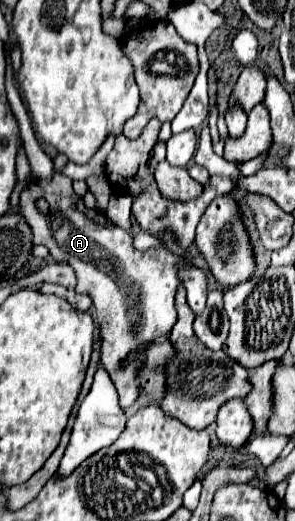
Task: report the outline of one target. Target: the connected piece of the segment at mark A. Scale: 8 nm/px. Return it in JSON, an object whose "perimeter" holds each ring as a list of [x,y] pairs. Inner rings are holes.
{"perimeter":[[[55,173],[55,177],[51,177],[51,181],[45,179],[37,179],[33,183],[29,183],[21,195],[19,195],[19,215],[29,223],[31,231],[33,231],[33,245],[45,245],[51,253],[51,257],[55,261],[65,261],[69,263],[77,277],[79,277],[79,285],[77,285],[77,293],[87,293],[93,299],[93,305],[97,309],[97,321],[99,321],[99,335],[101,335],[101,365],[105,367],[105,371],[109,373],[111,381],[117,387],[119,399],[121,399],[121,407],[127,409],[131,407],[137,397],[139,397],[139,387],[137,387],[137,371],[141,367],[141,363],[145,363],[145,347],[149,343],[153,343],[155,339],[161,339],[165,335],[171,333],[173,323],[177,321],[177,311],[175,311],[175,291],[181,285],[179,277],[177,277],[177,269],[179,265],[191,265],[187,259],[175,257],[171,255],[167,249],[163,247],[153,247],[147,251],[137,251],[131,243],[131,235],[123,229],[119,229],[117,225],[113,225],[105,213],[99,213],[95,209],[85,209],[83,199],[75,195],[73,191],[73,181]],[[43,197],[45,201],[49,201],[49,213],[43,215],[39,213],[35,199]],[[135,353],[135,359],[129,359],[129,355]]]}

